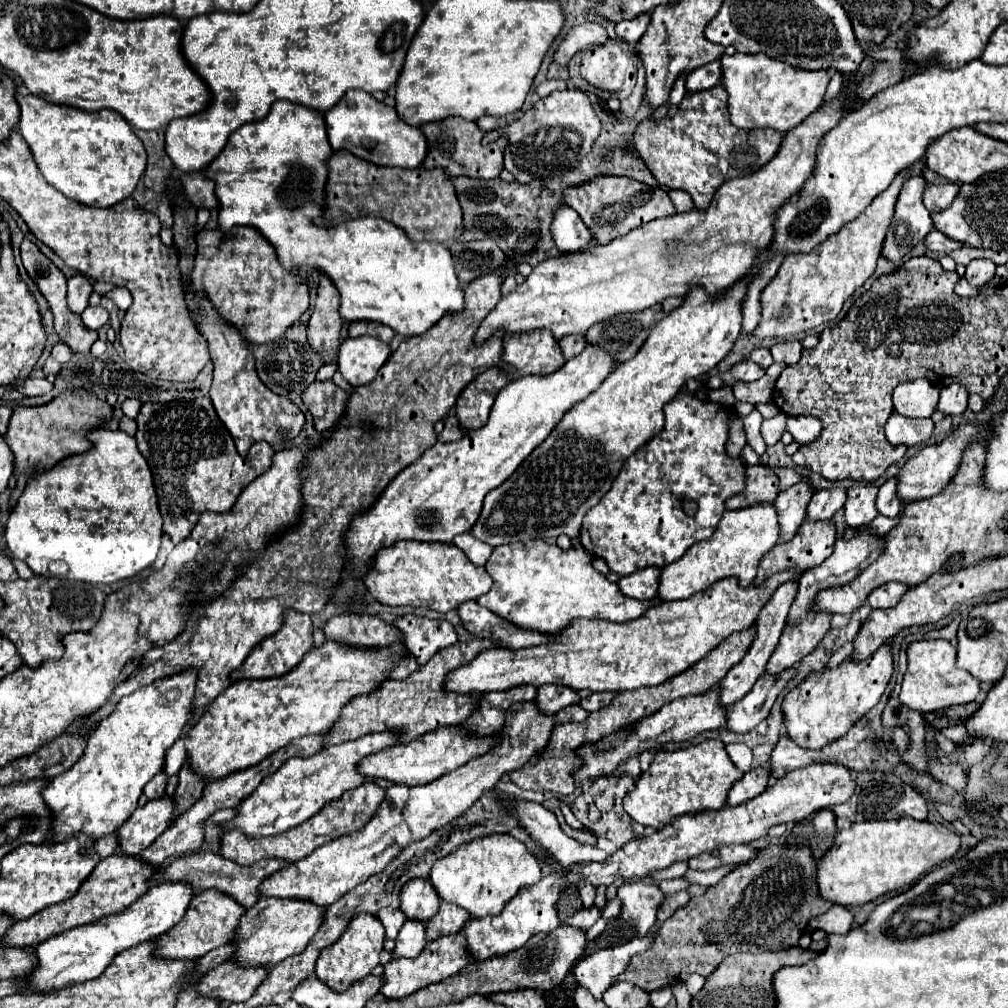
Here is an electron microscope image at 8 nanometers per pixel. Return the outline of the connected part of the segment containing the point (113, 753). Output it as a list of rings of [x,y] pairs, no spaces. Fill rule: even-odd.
[[[184,669],[176,675],[156,679],[152,685],[140,687],[138,691],[134,691],[132,695],[126,695],[116,703],[114,711],[104,721],[100,721],[98,729],[88,739],[84,755],[68,771],[54,777],[44,787],[42,797],[46,799],[48,807],[56,817],[52,823],[54,837],[46,841],[64,841],[82,831],[94,839],[100,839],[102,835],[110,835],[118,827],[122,827],[122,823],[126,823],[126,819],[138,807],[138,797],[142,795],[144,785],[162,771],[166,751],[170,749],[170,745],[174,745],[174,741],[182,735],[186,723],[192,719],[194,689],[196,689],[196,671]]]

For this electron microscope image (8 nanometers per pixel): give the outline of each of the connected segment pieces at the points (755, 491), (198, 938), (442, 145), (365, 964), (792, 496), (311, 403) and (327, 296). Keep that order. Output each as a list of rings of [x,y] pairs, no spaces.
[[[746,465],[746,491],[726,499],[726,509],[744,509],[754,503],[772,503],[778,495],[778,477],[770,467]]]
[[[202,891],[198,893],[182,921],[170,929],[168,933],[160,935],[156,939],[158,945],[158,955],[160,957],[170,957],[170,959],[198,959],[206,955],[208,951],[226,945],[230,939],[234,939],[234,927],[238,927],[242,911],[246,911],[240,903],[234,903],[230,895],[222,895],[222,891]]]
[[[446,117],[442,121],[426,123],[420,127],[428,141],[428,153],[424,159],[424,167],[442,167],[446,175],[458,177],[478,177],[478,179],[492,179],[498,177],[502,171],[502,153],[506,147],[506,137],[500,137],[498,141],[490,145],[482,145],[482,131],[474,121],[466,121],[460,117]]]
[[[356,915],[344,935],[330,947],[320,951],[318,963],[316,963],[316,977],[324,981],[330,989],[342,993],[346,991],[354,981],[366,977],[372,973],[372,969],[380,963],[380,951],[384,943],[384,929],[382,923],[378,923],[376,915]]]
[[[800,481],[798,485],[792,485],[786,491],[782,491],[778,499],[774,501],[778,509],[778,519],[780,519],[780,539],[782,541],[790,541],[796,535],[798,527],[804,521],[806,507],[812,495],[814,495],[812,485],[806,481]]]
[[[314,381],[302,391],[302,403],[314,417],[316,429],[328,431],[344,417],[348,393],[336,387],[332,381]]]
[[[322,275],[316,307],[308,323],[308,343],[318,355],[324,357],[326,363],[332,363],[336,359],[340,347],[340,329],[344,321],[338,313],[338,305],[338,289],[330,283],[326,275]]]

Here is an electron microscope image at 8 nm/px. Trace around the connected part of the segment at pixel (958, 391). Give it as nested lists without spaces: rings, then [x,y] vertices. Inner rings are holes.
[[[958,383],[946,385],[940,389],[940,401],[938,401],[938,411],[942,411],[944,415],[960,415],[964,413],[968,405],[968,397],[966,397],[966,389]]]

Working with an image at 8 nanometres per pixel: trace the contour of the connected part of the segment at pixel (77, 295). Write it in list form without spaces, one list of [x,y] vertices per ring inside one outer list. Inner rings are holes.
[[[72,275],[68,279],[68,307],[74,313],[82,313],[88,307],[90,293],[92,293],[92,281],[86,275]]]

